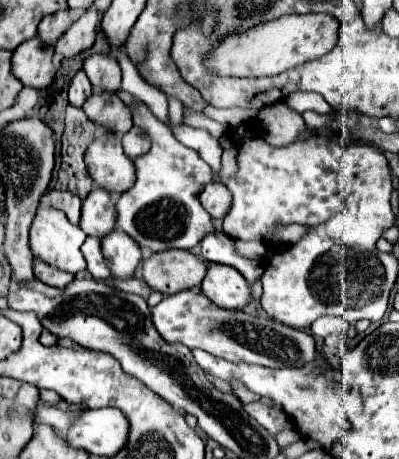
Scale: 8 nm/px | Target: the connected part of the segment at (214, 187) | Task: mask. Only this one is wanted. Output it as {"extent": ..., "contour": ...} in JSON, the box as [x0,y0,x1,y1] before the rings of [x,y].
{"extent":[199,180,231,220],"contour":[[[219,180],[209,182],[209,184],[203,188],[203,192],[201,192],[199,198],[201,198],[203,208],[209,212],[209,216],[211,216],[213,220],[221,220],[221,218],[225,216],[225,212],[229,210],[229,200],[231,200],[231,196],[229,196],[229,190],[225,188],[225,184],[219,182]]]}

